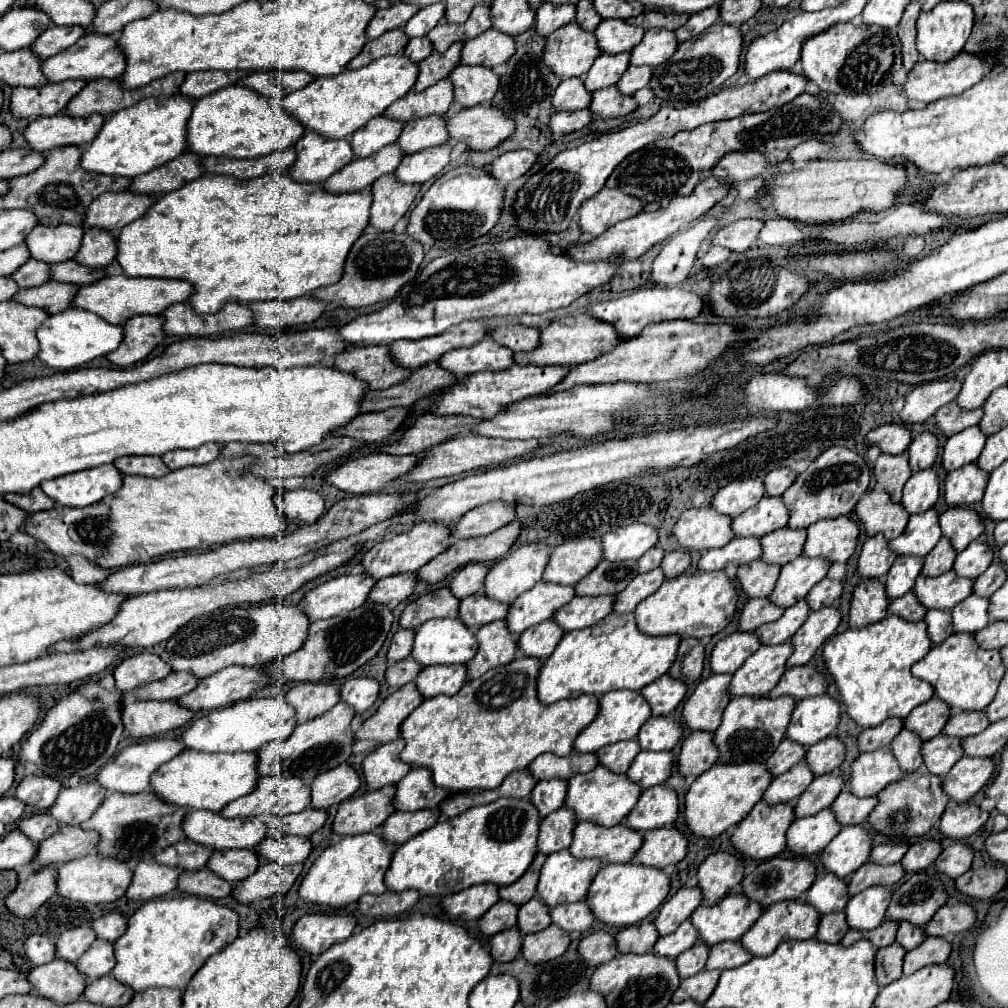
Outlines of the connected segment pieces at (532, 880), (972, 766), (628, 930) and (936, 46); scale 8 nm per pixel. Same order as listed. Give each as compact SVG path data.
M537 853L531 867L527 869L527 873L521 879L511 883L509 887L501 887L501 899L517 903L517 905L527 903L537 893L537 879L539 879L539 873L541 873L541 867L543 867L545 859L547 859L547 855Z
M963 757L945 775L943 789L955 801L969 801L977 795L993 777L995 761L989 757Z
M641 921L641 925L625 927L617 933L619 953L647 953L659 939L657 927L653 921Z
M945 1L939 3L933 11L919 15L917 19L917 51L927 61L945 63L963 51L965 41L971 35L973 27L973 7L965 1Z

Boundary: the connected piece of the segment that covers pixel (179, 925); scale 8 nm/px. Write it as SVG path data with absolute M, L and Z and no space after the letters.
M161 897L143 903L131 917L125 935L115 941L115 957L117 965L113 967L113 977L123 985L129 985L135 991L143 991L149 987L169 987L169 989L185 989L195 971L211 957L213 953L223 951L229 943L239 937L239 915L225 907L217 905L211 899L203 897Z

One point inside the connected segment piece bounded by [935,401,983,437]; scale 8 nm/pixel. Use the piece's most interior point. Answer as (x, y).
(951, 419)

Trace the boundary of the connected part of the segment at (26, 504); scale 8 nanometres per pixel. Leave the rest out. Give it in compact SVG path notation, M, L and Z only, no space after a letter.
M35 487L33 491L25 493L25 495L17 495L17 493L9 493L9 495L3 495L3 499L7 503L13 503L17 507L21 507L23 511L27 513L37 513L37 511L47 511L51 507L55 507L55 501L45 497L45 493L41 491L41 487Z

